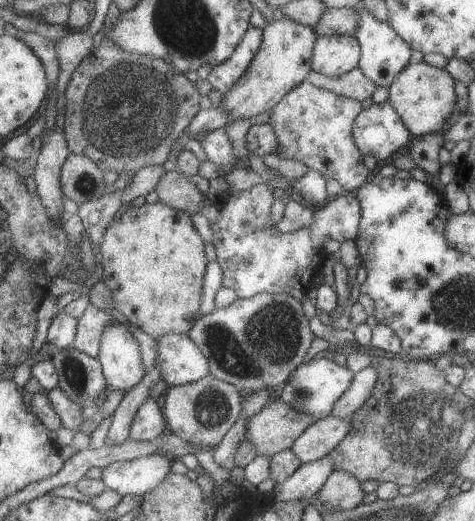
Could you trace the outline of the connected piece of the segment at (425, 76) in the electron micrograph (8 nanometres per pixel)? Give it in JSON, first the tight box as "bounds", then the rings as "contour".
{"bounds":[387,62,456,137],"contour":[[[425,62],[408,64],[400,70],[387,87],[387,102],[394,108],[412,137],[435,132],[443,126],[446,118],[456,119],[456,96],[454,78],[444,69],[435,68]]]}

